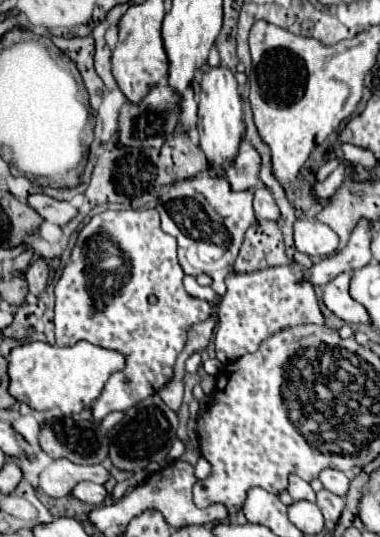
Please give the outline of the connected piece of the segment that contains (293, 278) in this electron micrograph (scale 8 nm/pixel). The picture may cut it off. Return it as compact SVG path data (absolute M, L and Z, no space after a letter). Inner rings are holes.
M293 264L265 268L255 274L231 272L225 284L227 292L219 304L219 326L215 332L217 360L223 364L257 352L261 340L269 338L273 332L303 324L325 324L313 286L303 278L301 268Z

